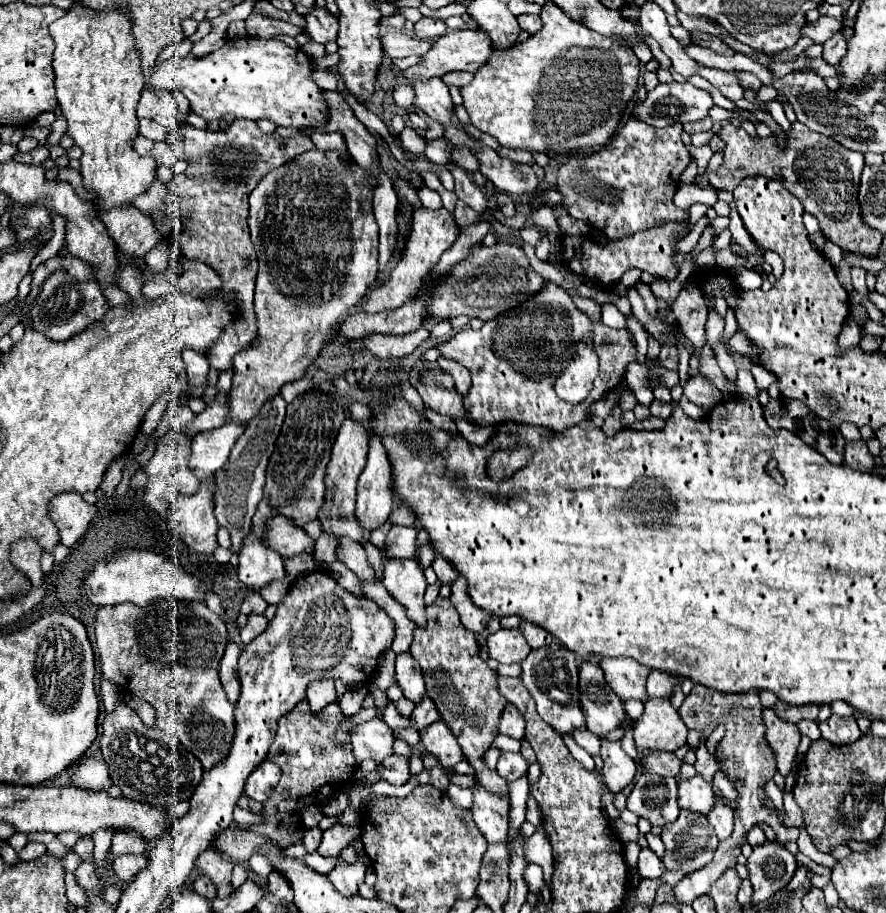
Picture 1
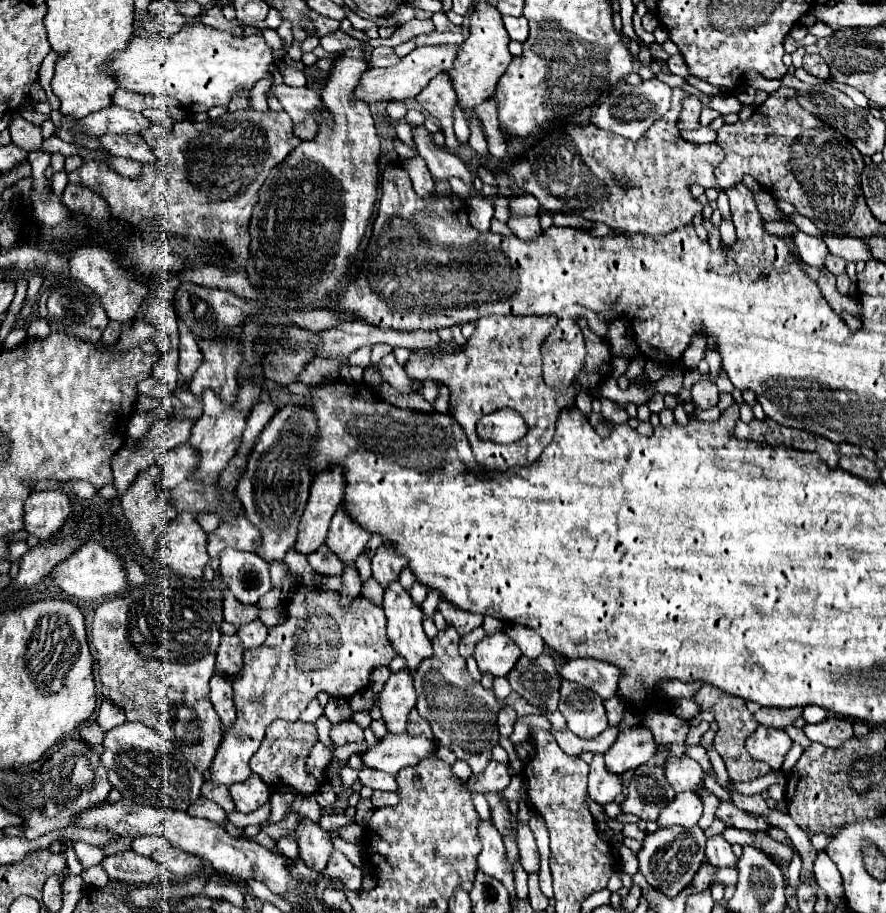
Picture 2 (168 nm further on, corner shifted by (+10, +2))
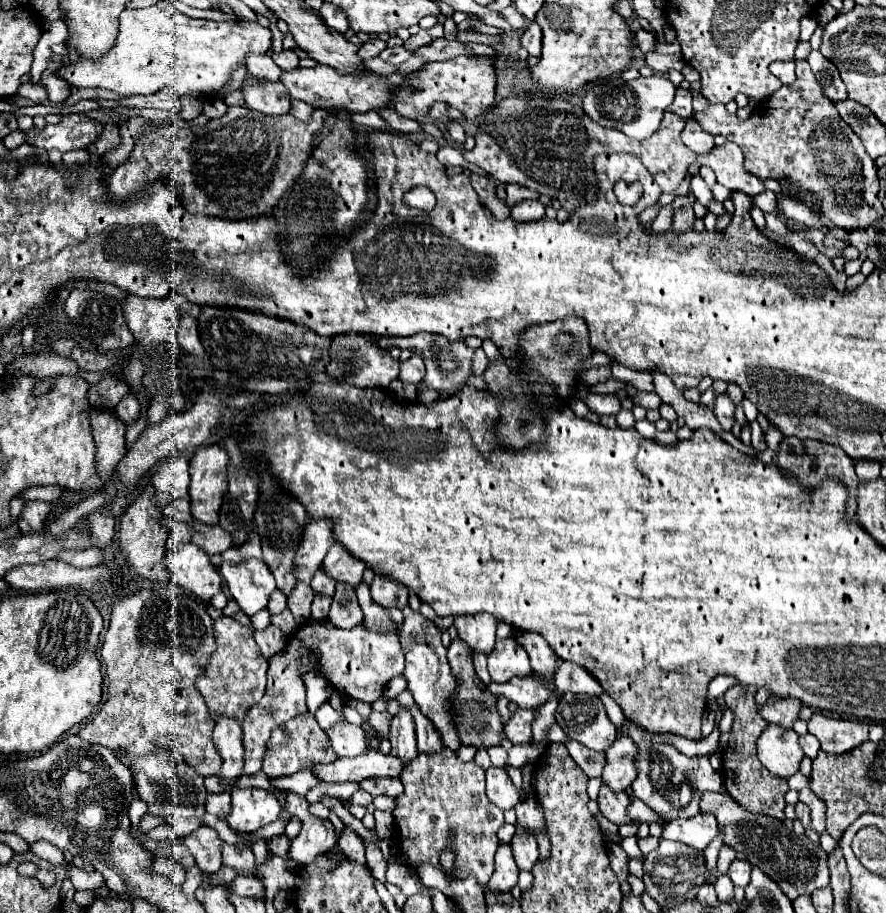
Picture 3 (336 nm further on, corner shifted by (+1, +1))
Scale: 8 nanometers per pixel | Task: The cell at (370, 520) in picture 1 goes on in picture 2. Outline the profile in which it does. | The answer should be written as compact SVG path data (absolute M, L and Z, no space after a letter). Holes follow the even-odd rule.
M339 508L331 520L331 528L325 544L347 564L357 560L367 540L369 540L369 532L365 532L365 528L357 528L357 524L353 524L345 516L345 508Z

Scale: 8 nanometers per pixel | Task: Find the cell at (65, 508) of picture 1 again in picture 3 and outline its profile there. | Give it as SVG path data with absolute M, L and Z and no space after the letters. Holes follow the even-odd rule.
M26 501L18 517L18 527L22 533L34 533L42 529L42 523L50 511L50 503L44 501Z

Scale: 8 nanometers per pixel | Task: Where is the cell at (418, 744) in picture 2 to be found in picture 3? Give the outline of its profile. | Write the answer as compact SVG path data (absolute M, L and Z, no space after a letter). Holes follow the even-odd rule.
M370 749L358 757L342 757L334 763L318 763L312 767L312 773L324 783L344 783L376 777L398 777L402 769L404 765L398 757L382 755L380 751Z

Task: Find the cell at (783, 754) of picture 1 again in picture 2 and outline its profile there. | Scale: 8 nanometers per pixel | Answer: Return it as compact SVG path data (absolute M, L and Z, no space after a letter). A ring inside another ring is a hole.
M759 726L745 742L747 752L755 758L755 760L763 760L767 762L773 770L781 770L783 758L791 748L791 740L785 734L785 730L777 730L777 728L769 728L769 726Z

